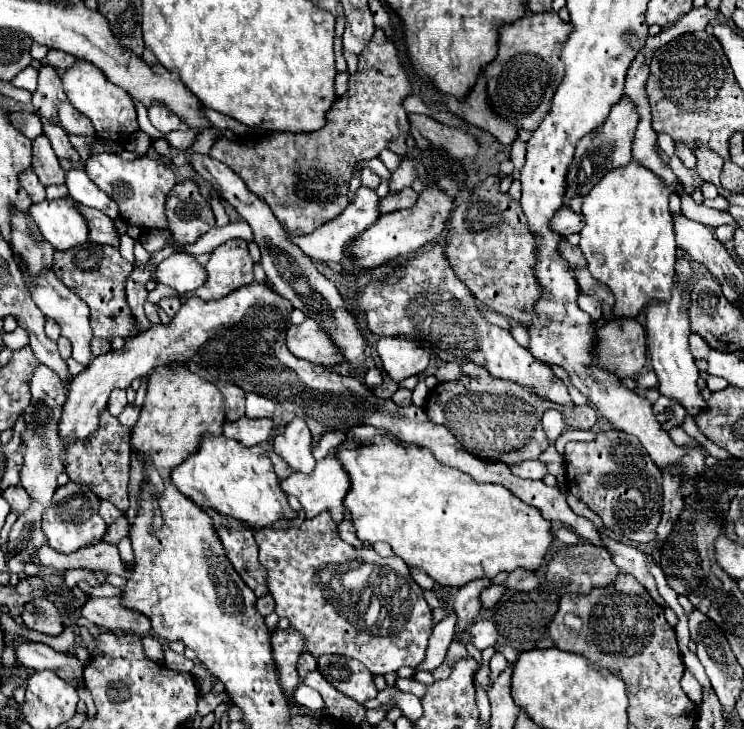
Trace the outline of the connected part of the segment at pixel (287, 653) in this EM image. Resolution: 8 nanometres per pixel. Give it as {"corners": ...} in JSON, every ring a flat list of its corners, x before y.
{"corners":[[294,628,276,630,272,632,272,650,280,672,280,684,284,692,292,692,300,684,296,666,298,658,306,652,306,638,302,638]]}

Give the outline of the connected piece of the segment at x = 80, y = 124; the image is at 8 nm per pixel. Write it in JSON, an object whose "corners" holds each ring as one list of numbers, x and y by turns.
{"corners":[[58,102,58,116,60,116,60,126,68,134,96,136,96,130,94,130,92,122,84,114,80,114,70,102]]}

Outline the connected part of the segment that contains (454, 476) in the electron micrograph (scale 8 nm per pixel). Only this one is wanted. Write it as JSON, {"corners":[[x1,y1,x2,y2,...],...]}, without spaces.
{"corners":[[358,426,358,428,352,428,348,434,346,434,346,440,344,444,348,442,356,442,354,448,346,448,346,446,340,446,336,450,336,458,340,460,342,468,346,470,348,478,350,478,350,490,344,498,344,508,350,512,350,522,354,524,356,528,356,536,362,540,362,542,368,542,368,544,376,544,376,542,388,542,394,550,396,556,400,556,408,568,420,568,424,570,430,578,434,578,440,586,452,586,452,588,460,588,472,580,478,580,478,578,494,578,496,574,500,572,512,572,516,568,526,568,526,570,536,570,544,558,544,554,548,552,548,546,552,542,552,532,550,532,550,522,546,522,542,518,542,514,538,514,538,510,534,510,534,506,522,502,518,496,510,494,510,490,502,484,480,484,480,482,474,482,468,474,456,470,456,468,450,468,450,466,444,466,440,464,428,450,422,450,418,446,402,446,400,442,396,442,394,438,390,438,384,434,384,430,378,430,378,428,372,428,372,426]]}

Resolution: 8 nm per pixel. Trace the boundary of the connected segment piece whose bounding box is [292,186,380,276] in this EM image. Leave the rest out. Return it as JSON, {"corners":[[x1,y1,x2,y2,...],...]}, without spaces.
{"corners":[[360,186,360,190,358,190,356,196,354,196,354,202,350,202,350,204,346,206,346,210,344,210,338,218,326,222,324,226,320,226,320,228,314,230,312,234,292,238,292,242,296,242,296,244,300,246,300,250,302,250,304,254,308,254,310,258,324,258,324,260,339,263,348,272,360,276,360,270,356,270,348,260,344,260,343,247,346,246,352,238,356,238,362,230,366,230,372,222,378,220,378,216,380,216,380,214,378,214,378,202,380,202,380,198,376,196,374,190,368,190,368,188]]}

